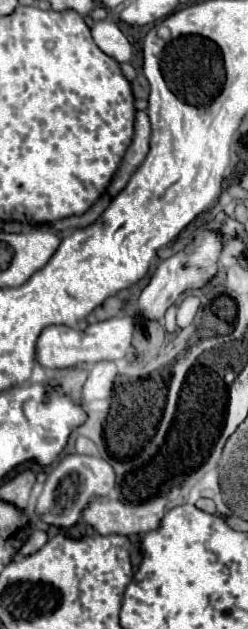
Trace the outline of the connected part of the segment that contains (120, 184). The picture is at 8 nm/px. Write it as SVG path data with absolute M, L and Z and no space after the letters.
M139 110L135 116L135 136L131 146L127 148L121 168L117 170L111 186L109 186L109 194L115 196L117 192L121 192L127 184L127 180L131 178L131 174L139 168L139 164L145 160L147 150L149 150L149 136L151 136L151 126L149 126L149 118L145 110Z

